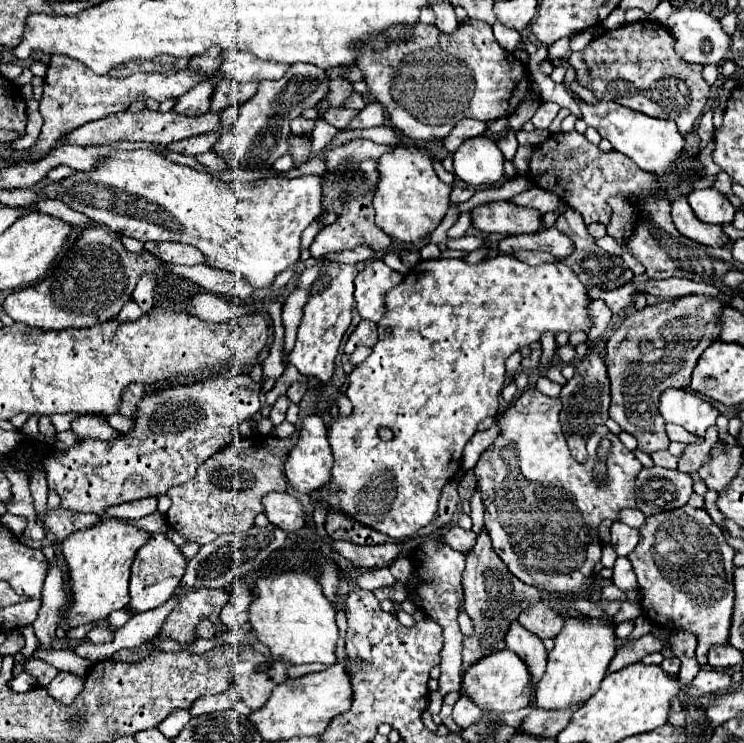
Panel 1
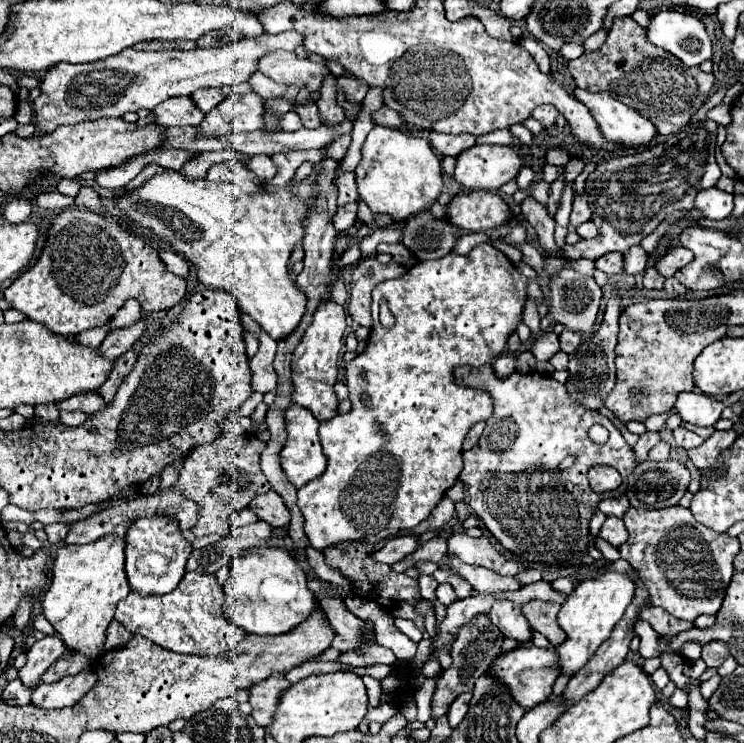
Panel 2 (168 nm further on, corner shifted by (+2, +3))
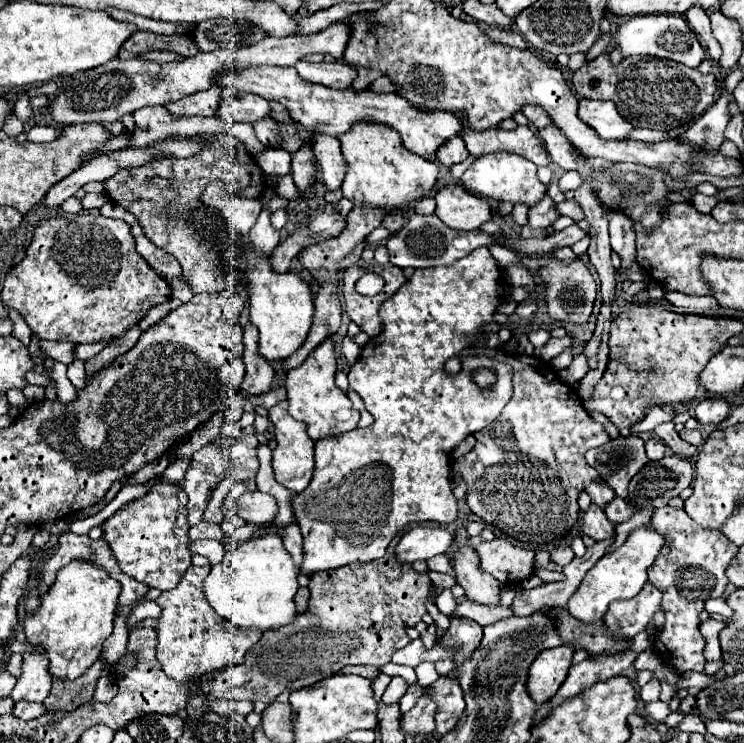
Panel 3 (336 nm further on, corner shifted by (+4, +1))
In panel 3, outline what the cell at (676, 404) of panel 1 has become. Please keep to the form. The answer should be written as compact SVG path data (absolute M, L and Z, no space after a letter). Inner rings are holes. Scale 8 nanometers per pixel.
M704 399L694 407L694 415L700 425L718 425L728 417L728 403L724 399Z

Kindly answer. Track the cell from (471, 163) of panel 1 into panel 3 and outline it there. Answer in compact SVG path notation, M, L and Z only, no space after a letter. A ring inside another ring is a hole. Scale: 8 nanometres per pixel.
M504 151L488 153L488 155L474 159L474 163L460 177L460 181L474 195L492 197L498 201L512 201L514 205L526 203L528 207L538 203L546 191L546 185L540 183L538 175L536 175L536 165L532 161L528 161L526 157L520 157L520 155L514 155L514 153L504 153Z

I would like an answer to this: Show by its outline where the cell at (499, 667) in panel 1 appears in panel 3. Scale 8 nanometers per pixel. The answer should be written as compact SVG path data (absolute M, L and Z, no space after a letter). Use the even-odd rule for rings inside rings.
M560 645L554 649L542 651L532 661L532 665L528 669L526 689L528 689L528 695L532 697L532 701L536 705L542 705L558 691L564 677L568 675L572 653L574 653L572 647Z

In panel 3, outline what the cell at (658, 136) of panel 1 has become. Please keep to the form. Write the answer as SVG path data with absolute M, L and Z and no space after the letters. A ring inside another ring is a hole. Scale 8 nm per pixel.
M580 99L578 117L588 123L602 139L626 139L632 133L630 121L624 121L612 101Z

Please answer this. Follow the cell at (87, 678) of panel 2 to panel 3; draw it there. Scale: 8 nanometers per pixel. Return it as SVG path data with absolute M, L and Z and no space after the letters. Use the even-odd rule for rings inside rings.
M18 701L14 705L14 711L12 711L16 717L20 719L34 719L34 717L40 717L42 713L46 713L46 707L44 703L30 703L30 701Z

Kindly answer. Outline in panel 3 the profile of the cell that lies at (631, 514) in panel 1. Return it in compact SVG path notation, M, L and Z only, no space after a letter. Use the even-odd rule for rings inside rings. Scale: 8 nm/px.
M592 483L592 485L586 489L586 493L590 495L592 503L596 503L596 505L602 507L602 509L604 509L604 505L608 505L612 499L616 499L616 493L612 493L610 487L598 485L598 483Z

